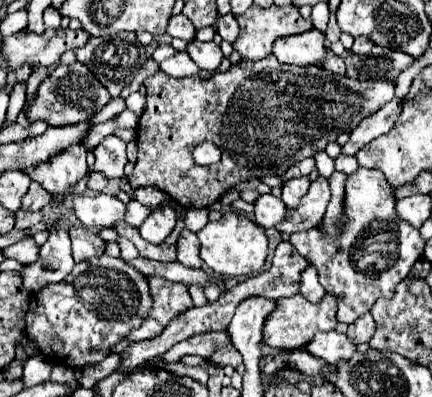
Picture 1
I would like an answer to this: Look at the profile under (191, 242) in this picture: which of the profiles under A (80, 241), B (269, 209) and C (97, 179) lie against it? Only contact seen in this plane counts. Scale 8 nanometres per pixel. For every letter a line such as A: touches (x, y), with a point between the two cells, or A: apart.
A: apart
B: apart
C: apart

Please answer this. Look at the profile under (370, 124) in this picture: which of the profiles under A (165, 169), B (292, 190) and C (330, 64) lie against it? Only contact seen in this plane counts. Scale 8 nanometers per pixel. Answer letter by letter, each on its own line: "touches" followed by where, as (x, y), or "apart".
A: touches (373, 113)
B: apart
C: apart

